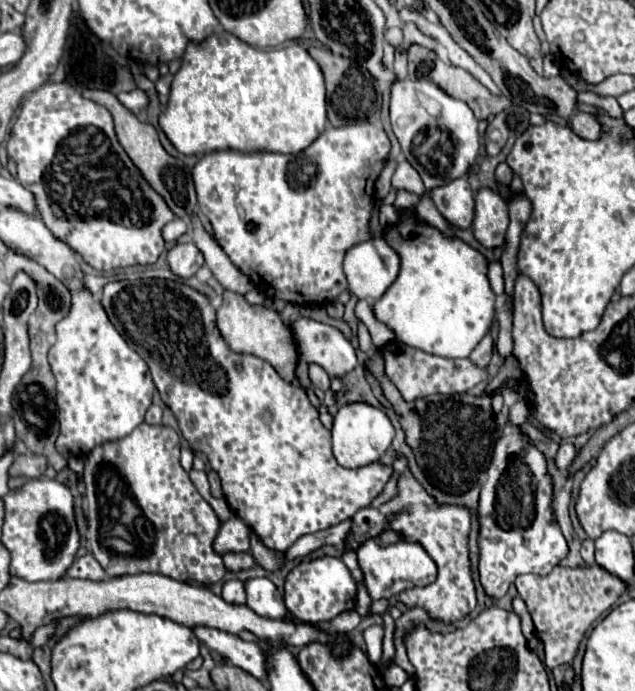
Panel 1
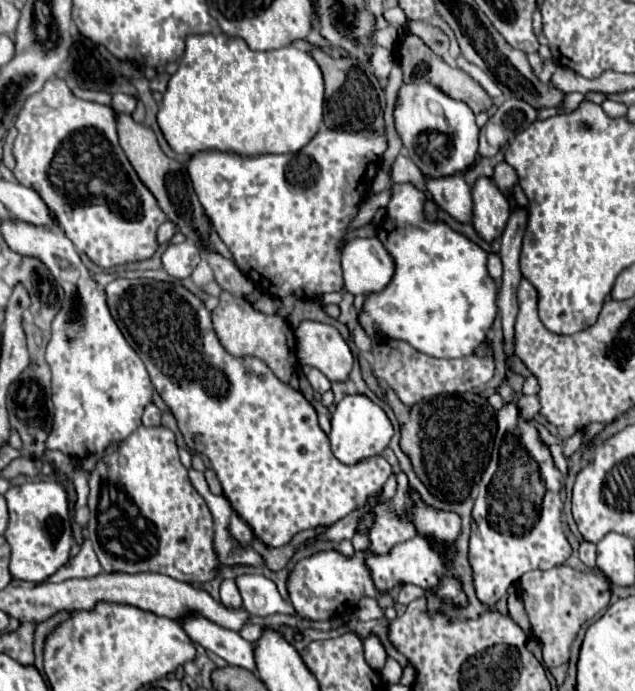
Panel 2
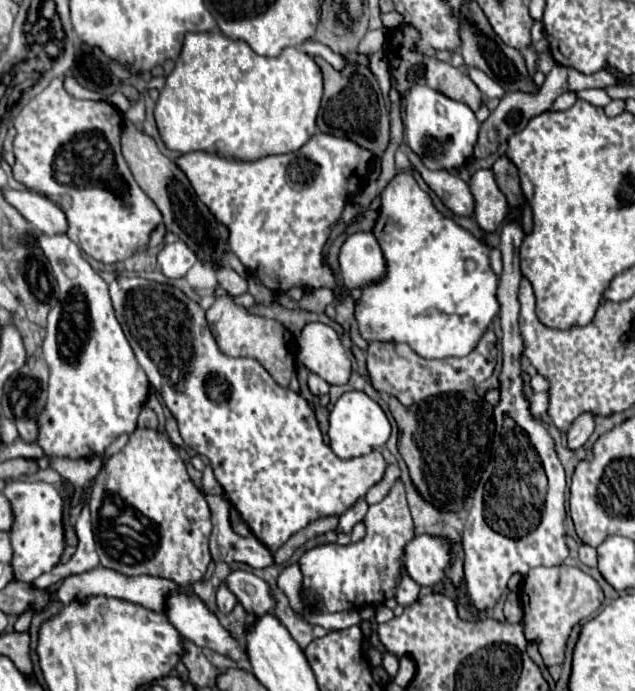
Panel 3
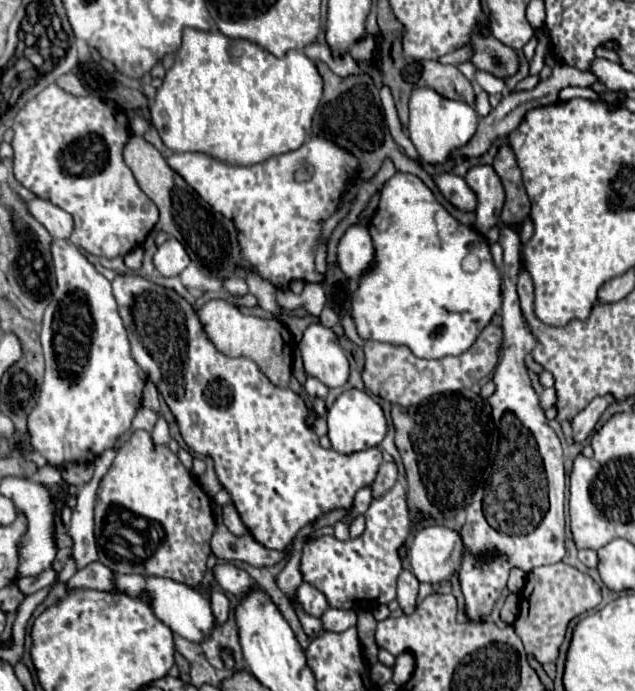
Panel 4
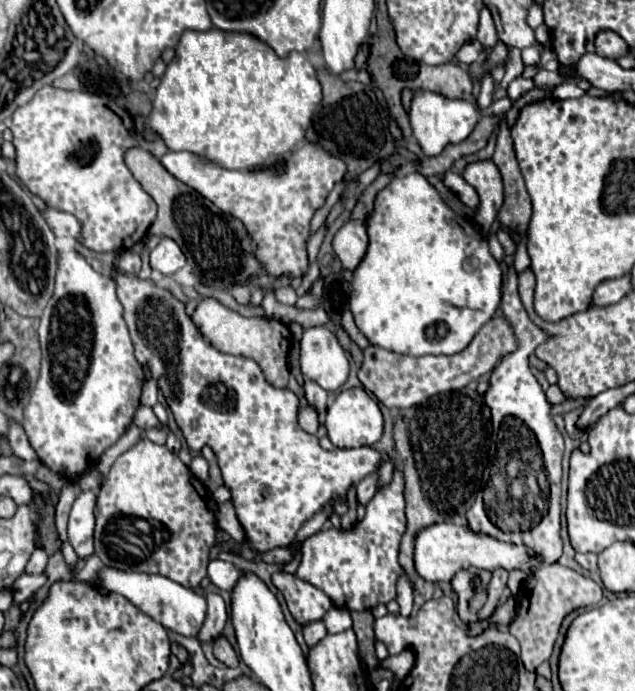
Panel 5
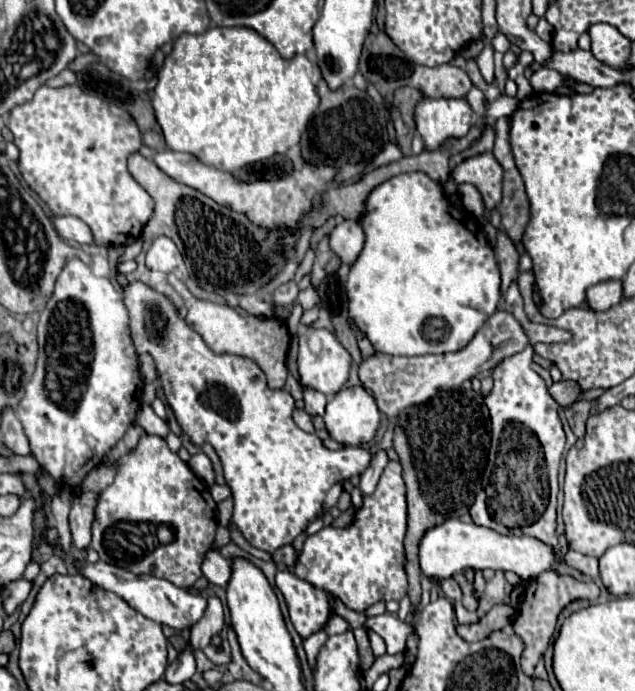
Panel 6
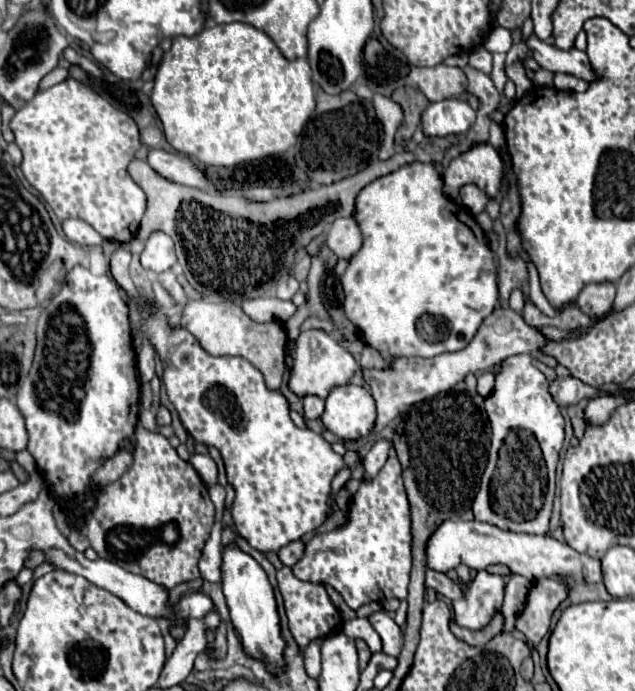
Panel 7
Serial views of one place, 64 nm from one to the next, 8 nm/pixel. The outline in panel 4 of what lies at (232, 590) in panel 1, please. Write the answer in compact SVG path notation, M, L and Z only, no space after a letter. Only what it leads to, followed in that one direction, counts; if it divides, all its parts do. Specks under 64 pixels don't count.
M212 592L210 608L212 608L212 614L214 614L214 624L216 626L224 624L226 618L228 618L228 612L230 612L230 602L224 596L224 592Z

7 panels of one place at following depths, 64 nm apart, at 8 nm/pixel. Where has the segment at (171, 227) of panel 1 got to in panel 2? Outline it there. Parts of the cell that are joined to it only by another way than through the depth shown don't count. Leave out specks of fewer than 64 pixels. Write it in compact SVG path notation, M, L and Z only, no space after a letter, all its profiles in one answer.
M164 222L160 228L158 228L158 232L156 232L156 240L158 240L158 244L166 244L172 236L176 234L176 228L174 228L174 224L170 224L170 222Z

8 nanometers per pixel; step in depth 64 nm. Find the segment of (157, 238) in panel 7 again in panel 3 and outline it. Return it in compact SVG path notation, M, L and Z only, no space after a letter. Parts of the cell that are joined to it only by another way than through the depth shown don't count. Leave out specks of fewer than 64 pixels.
M180 240L166 244L158 254L162 274L168 278L182 278L192 268L194 262L196 262L194 252L190 252L190 248L186 248L186 244L182 244Z

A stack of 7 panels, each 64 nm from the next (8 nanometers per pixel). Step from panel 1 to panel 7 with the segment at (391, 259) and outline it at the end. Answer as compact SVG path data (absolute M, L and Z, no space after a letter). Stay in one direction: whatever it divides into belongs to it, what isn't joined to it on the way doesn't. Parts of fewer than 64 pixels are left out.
M338 218L332 222L328 234L326 234L326 246L338 256L338 258L350 258L358 248L362 246L362 234L352 218Z

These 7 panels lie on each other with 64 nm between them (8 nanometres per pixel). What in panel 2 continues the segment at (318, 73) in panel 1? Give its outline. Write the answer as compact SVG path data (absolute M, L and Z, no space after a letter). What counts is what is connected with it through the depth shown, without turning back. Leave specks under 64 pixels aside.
M192 34L186 38L186 50L178 70L170 76L168 88L158 110L158 126L176 154L194 154L200 150L220 150L240 156L288 154L304 148L322 124L324 82L312 54L296 46L284 46L274 52L254 52L242 38L218 34Z

